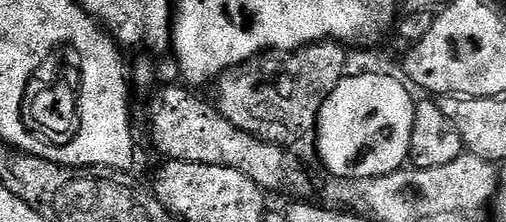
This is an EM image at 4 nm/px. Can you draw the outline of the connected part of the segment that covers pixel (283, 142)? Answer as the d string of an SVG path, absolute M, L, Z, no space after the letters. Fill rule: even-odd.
M334 42L327 43L312 43L308 47L299 47L297 51L287 53L265 53L257 58L249 59L243 67L237 67L235 71L228 71L225 75L221 75L218 80L218 88L220 92L214 98L215 106L219 107L220 111L226 117L226 121L230 121L230 125L238 125L238 129L242 129L242 133L248 133L256 139L261 139L267 143L273 143L279 147L289 149L295 148L295 143L300 143L304 138L311 136L316 130L316 122L322 113L322 105L326 105L326 97L330 97L330 93L334 93L334 89L338 89L340 82L345 79L348 67L348 55L343 46Z

